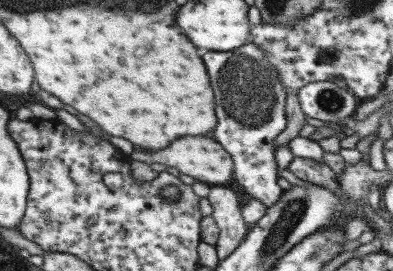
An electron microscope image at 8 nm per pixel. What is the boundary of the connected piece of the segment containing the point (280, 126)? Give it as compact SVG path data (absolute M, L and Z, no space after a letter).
M251 41L231 51L207 51L205 55L201 55L201 59L211 79L211 89L215 97L217 123L213 127L213 139L230 155L233 167L232 177L235 181L242 185L249 197L258 199L267 209L279 199L282 192L276 184L277 165L273 156L274 139L286 126L284 110L286 93L283 84L274 67L266 60L264 51Z

